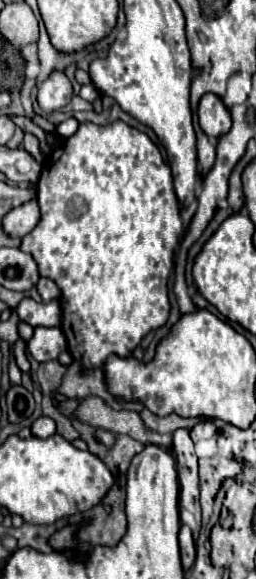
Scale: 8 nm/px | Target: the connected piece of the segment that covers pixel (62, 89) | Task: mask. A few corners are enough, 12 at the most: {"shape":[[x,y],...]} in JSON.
{"shape":[[53,71],[37,101],[45,113],[71,101],[73,85],[63,71]]}

